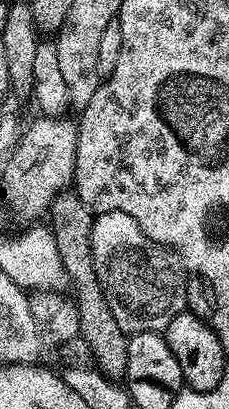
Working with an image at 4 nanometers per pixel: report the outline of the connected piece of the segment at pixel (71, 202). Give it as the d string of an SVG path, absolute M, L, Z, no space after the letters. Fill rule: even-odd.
M73 191L55 194L49 210L49 228L57 243L57 255L61 255L63 272L66 280L71 280L70 292L79 309L79 335L85 339L91 352L94 368L103 373L110 381L122 382L127 376L127 339L128 334L117 327L117 319L113 319L113 311L109 311L109 303L105 303L105 295L101 291L101 283L97 283L97 275L91 262L91 223L93 214L85 203Z

